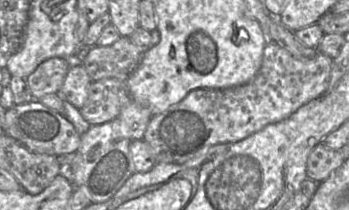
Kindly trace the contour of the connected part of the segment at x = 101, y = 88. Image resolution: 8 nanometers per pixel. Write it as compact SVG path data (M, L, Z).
M105 78L91 82L88 99L79 110L87 122L98 125L118 117L129 100L126 81Z

